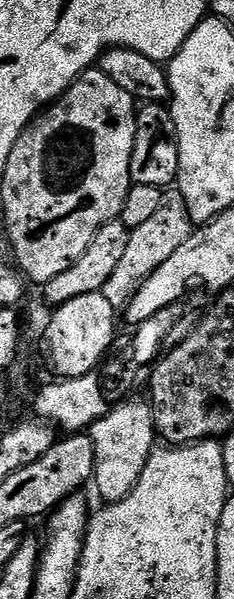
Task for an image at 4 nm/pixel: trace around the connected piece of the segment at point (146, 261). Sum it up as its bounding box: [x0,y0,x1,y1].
[103,187,194,309]

